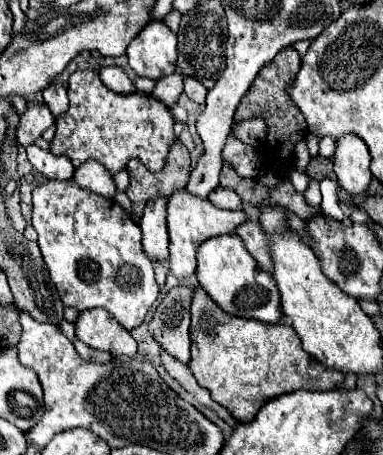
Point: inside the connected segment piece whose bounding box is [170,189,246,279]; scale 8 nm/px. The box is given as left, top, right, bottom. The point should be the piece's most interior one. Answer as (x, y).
(193, 220)

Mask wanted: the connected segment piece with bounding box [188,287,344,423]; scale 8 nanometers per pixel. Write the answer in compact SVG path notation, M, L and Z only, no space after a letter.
M202 287L194 289L190 305L190 337L192 359L188 363L200 387L210 391L210 397L226 407L240 423L254 419L266 399L278 393L290 393L298 389L306 391L330 391L344 381L344 373L338 369L324 369L316 357L310 357L290 325L270 325L262 321L246 321L222 313Z

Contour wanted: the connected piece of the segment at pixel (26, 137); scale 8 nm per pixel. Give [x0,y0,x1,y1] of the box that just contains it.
[18,101,54,147]

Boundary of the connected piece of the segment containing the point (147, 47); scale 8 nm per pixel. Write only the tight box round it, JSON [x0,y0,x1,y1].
[126,21,176,81]

